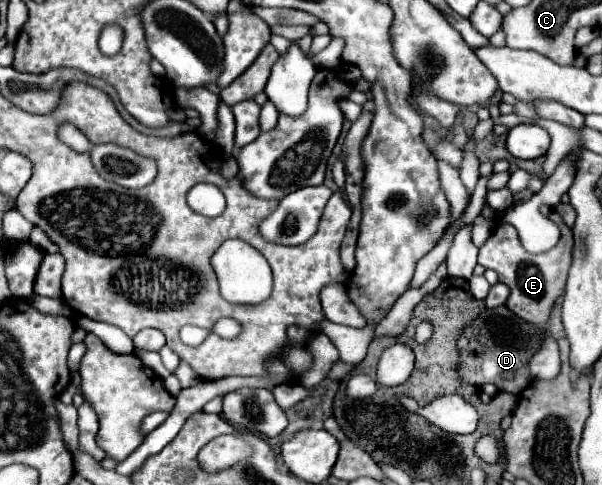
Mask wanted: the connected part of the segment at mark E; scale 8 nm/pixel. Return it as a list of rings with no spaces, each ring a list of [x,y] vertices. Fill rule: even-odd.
[[[542,205],[540,211],[548,219],[556,221],[556,225],[562,231],[558,245],[552,247],[548,253],[540,253],[540,255],[528,253],[522,247],[516,229],[508,223],[498,223],[494,227],[496,231],[486,239],[486,243],[480,247],[480,253],[478,253],[478,263],[486,269],[494,269],[498,273],[498,281],[510,287],[510,297],[506,301],[506,307],[512,313],[516,313],[518,317],[522,317],[524,321],[530,321],[532,325],[546,323],[554,301],[562,295],[566,277],[568,277],[568,269],[572,265],[572,247],[574,247],[572,229],[562,221],[562,217],[548,205]]]

